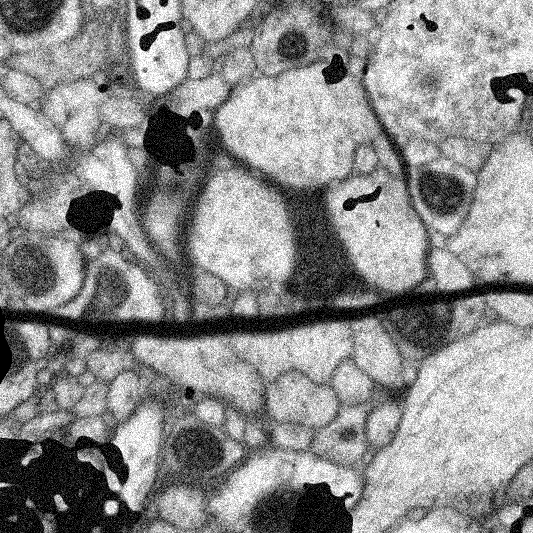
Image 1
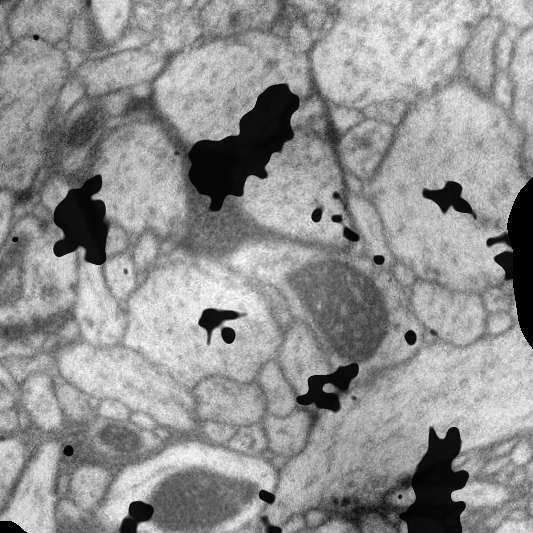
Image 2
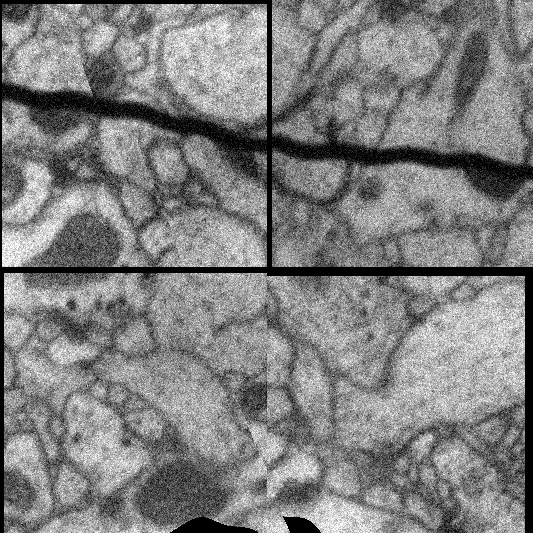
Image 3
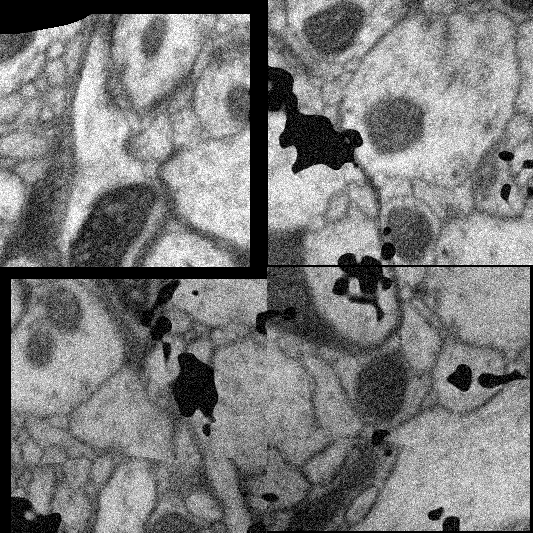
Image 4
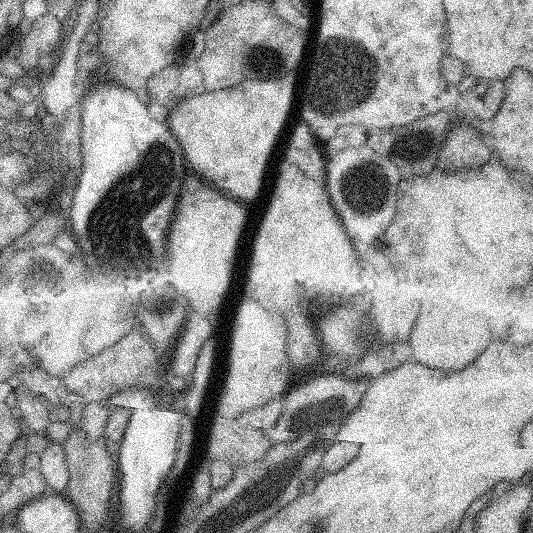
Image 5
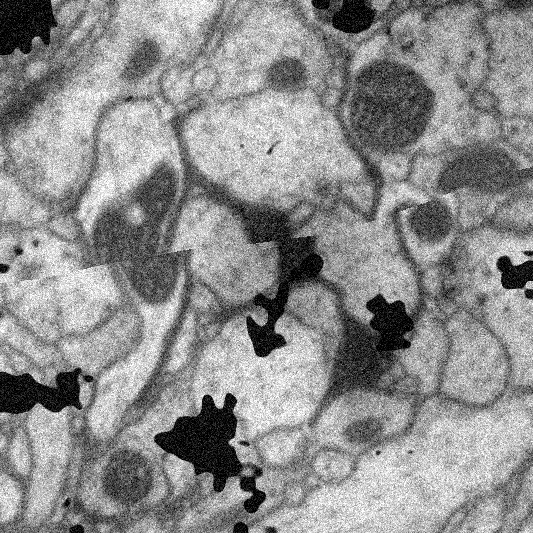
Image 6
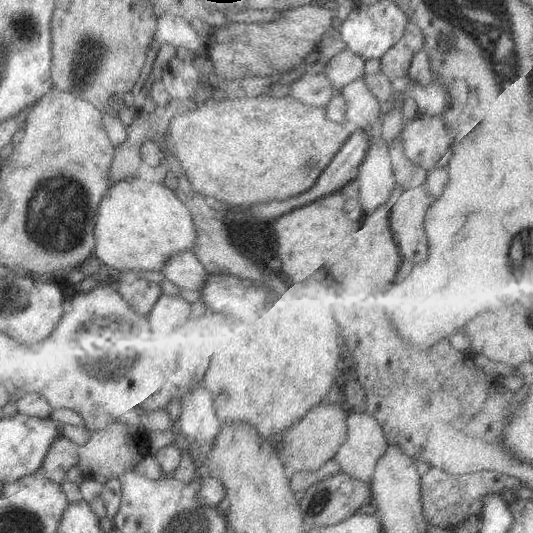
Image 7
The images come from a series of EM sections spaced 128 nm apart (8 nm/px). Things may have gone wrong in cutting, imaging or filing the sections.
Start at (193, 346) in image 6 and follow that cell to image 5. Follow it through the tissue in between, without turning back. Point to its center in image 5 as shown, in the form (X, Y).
(198, 330)

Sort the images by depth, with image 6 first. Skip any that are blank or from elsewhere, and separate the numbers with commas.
6, 5, 4, 1, 2, 3, 7

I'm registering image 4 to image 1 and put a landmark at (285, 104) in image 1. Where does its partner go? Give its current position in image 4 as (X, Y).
(243, 165)

